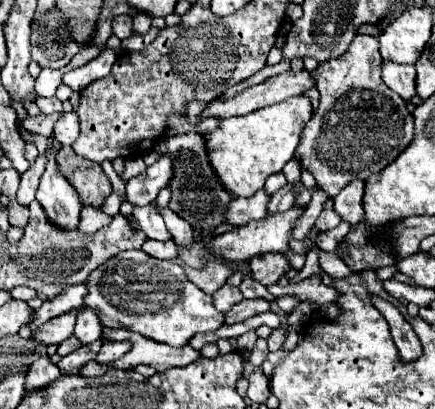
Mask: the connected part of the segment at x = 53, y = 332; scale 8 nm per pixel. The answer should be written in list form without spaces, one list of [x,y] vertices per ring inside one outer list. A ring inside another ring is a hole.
[[[74,308],[74,310],[62,314],[54,320],[48,320],[48,324],[42,326],[42,332],[38,332],[38,336],[34,336],[32,340],[40,342],[40,344],[60,344],[60,342],[64,342],[74,332],[78,312],[80,312],[80,308]]]

